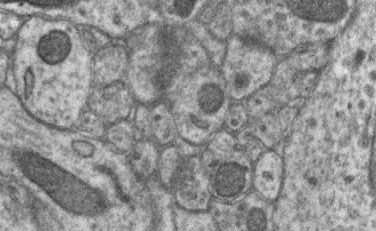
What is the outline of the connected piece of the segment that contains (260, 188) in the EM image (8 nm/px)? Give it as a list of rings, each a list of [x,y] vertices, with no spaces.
[[[280,148],[265,150],[253,164],[252,189],[264,199],[275,202],[280,194],[284,163]]]

